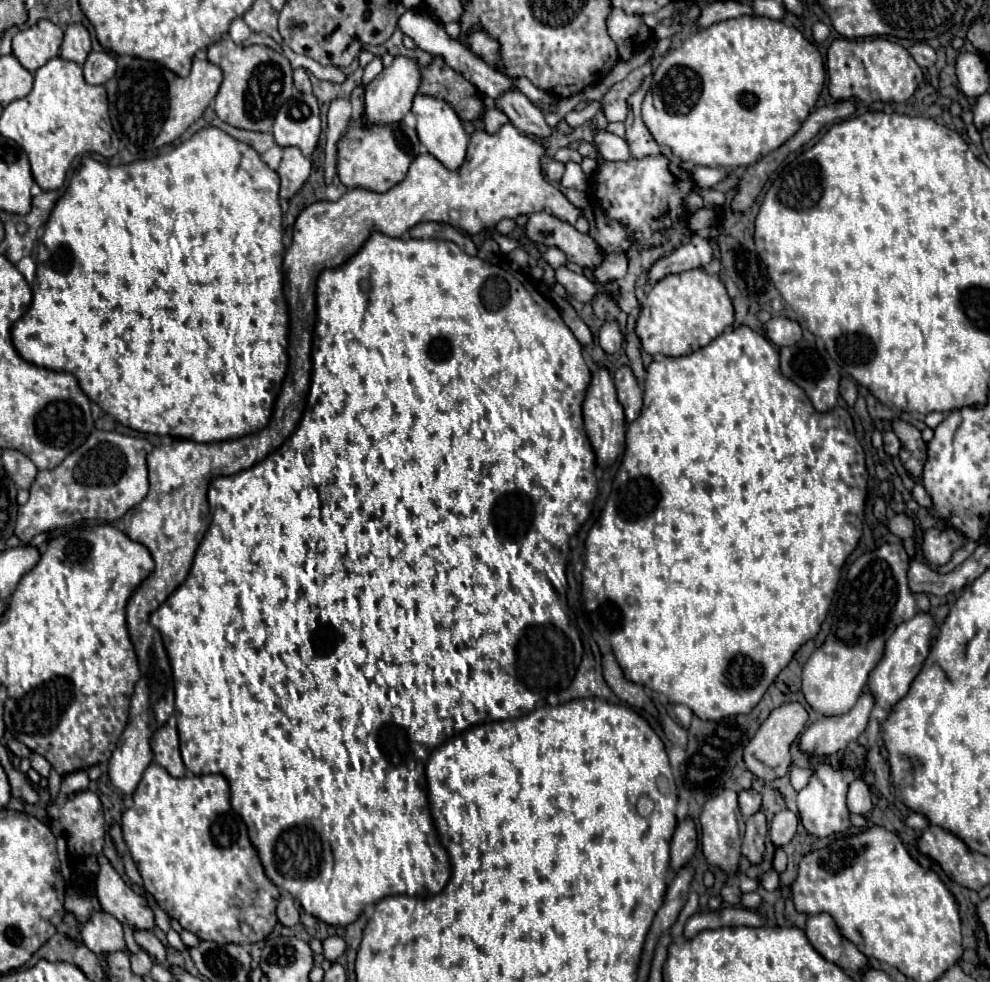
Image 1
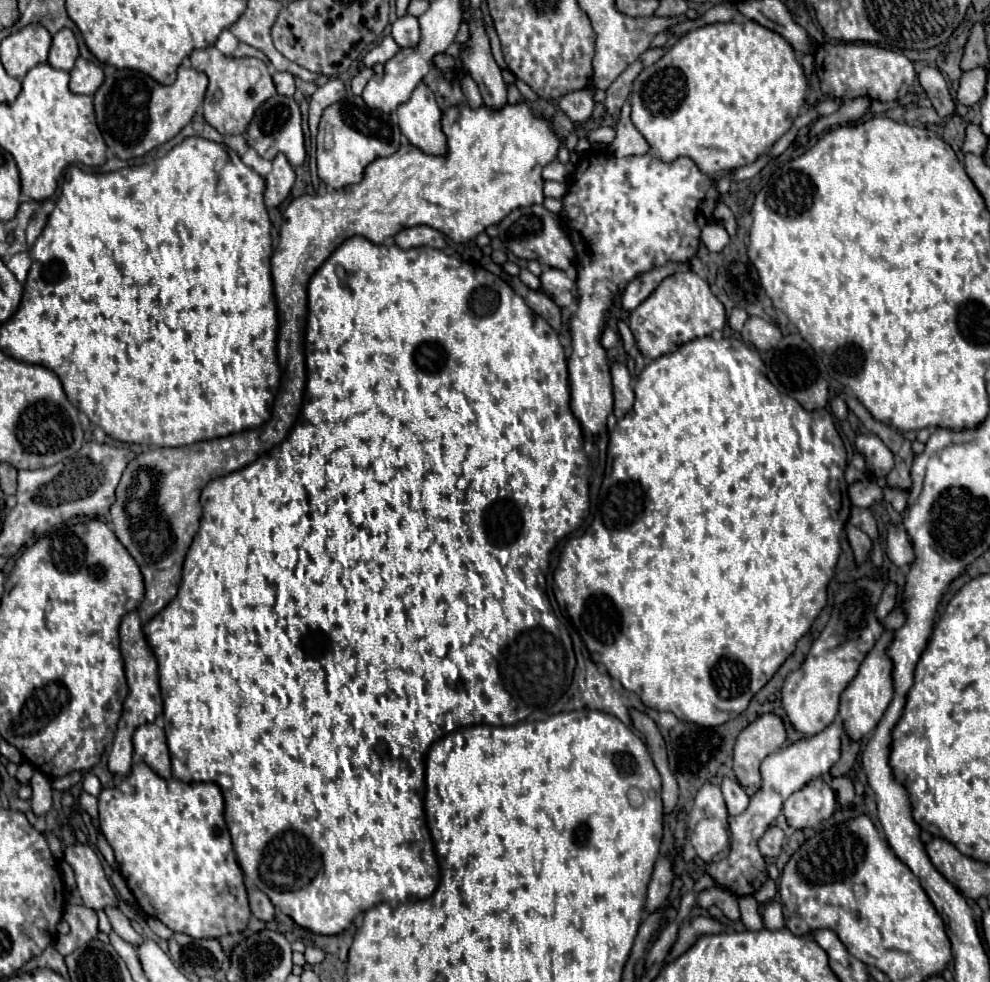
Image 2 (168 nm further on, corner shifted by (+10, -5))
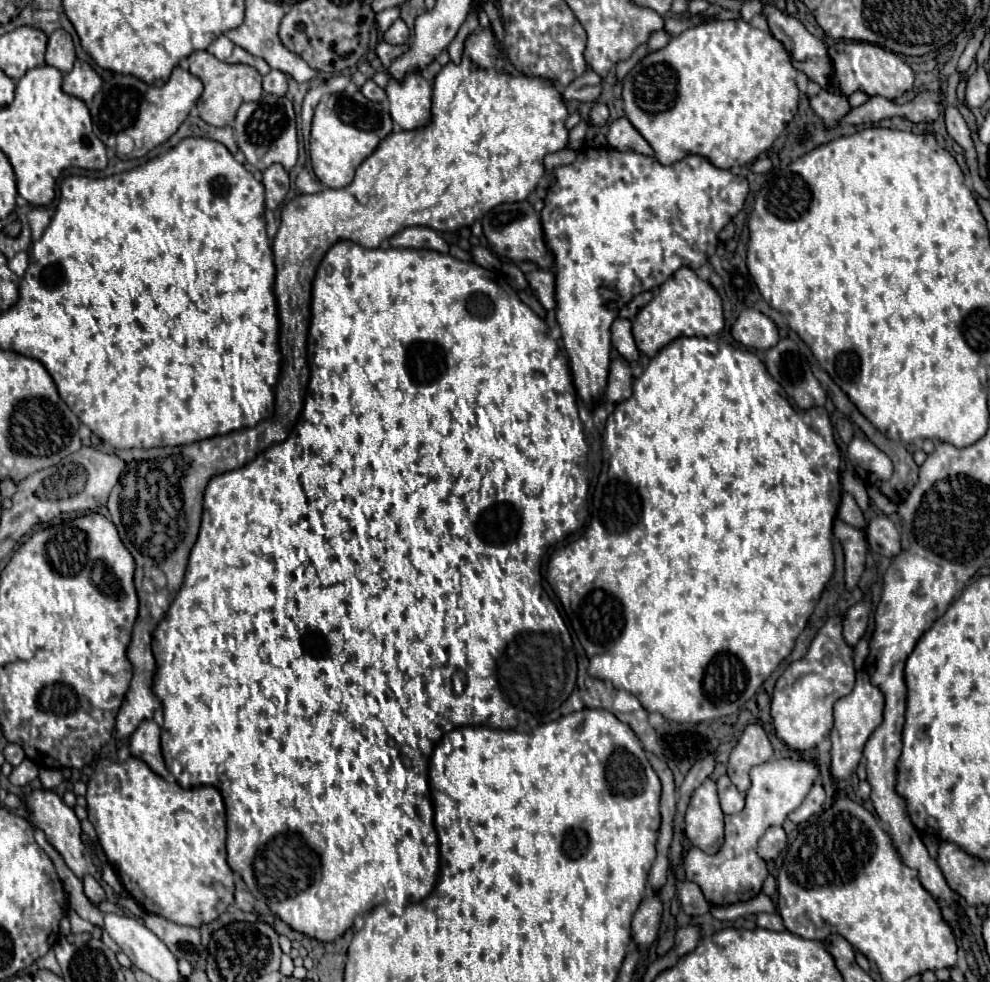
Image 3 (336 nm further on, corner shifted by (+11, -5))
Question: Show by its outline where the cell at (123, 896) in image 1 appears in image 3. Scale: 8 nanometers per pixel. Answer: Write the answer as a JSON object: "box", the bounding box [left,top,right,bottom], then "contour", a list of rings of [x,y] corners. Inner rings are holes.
{"box":[29,791,97,877],"contour":[[[33,791],[31,799],[29,799],[29,809],[31,809],[31,819],[33,825],[43,829],[47,835],[47,841],[61,853],[61,857],[65,859],[67,867],[79,877],[87,877],[87,875],[95,875],[97,869],[93,865],[93,859],[85,847],[85,843],[81,841],[81,823],[75,815],[75,811],[71,807],[67,807],[63,803],[63,799],[59,795],[55,795],[53,791]]]}

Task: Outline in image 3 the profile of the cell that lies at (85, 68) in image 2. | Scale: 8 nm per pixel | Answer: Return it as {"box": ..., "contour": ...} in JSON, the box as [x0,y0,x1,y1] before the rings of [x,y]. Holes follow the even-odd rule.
{"box":[63,61,101,103],"contour":[[[75,61],[75,67],[63,75],[63,91],[67,95],[73,95],[85,103],[93,99],[93,95],[101,89],[101,77],[97,71],[85,63],[85,61]]]}

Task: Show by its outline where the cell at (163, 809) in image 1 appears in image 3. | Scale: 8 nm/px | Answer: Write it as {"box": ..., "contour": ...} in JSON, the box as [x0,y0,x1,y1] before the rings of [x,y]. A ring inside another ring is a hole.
{"box":[87,757,233,927],"contour":[[[129,757],[121,765],[101,759],[87,785],[87,813],[93,823],[101,847],[119,875],[127,893],[149,913],[157,913],[177,925],[201,927],[227,911],[233,905],[233,871],[225,855],[225,805],[215,787],[183,789],[179,783],[169,783],[153,773],[141,759]]]}

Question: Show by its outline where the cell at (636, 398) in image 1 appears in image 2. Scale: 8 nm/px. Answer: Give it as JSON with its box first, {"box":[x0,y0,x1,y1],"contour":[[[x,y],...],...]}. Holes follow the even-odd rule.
{"box":[612,363,634,419],"contour":[[[624,363],[612,365],[612,385],[614,385],[614,415],[616,419],[622,419],[634,403],[634,391],[632,391],[632,379]]]}

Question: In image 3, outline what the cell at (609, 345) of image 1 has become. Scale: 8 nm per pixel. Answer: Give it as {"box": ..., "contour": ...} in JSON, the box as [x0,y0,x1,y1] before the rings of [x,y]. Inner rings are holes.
{"box":[611,319,639,361],"contour":[[[615,319],[611,325],[611,343],[613,347],[627,357],[627,361],[633,361],[639,357],[639,351],[635,347],[633,335],[631,335],[631,321],[629,319]]]}

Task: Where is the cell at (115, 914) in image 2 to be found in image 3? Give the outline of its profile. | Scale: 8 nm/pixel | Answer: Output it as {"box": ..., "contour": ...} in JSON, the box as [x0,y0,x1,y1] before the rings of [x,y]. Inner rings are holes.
{"box":[83,875,107,903],"contour":[[[91,875],[83,879],[83,887],[85,887],[85,895],[87,895],[93,903],[101,903],[101,901],[107,899],[103,887],[101,887],[101,885],[91,877]]]}

